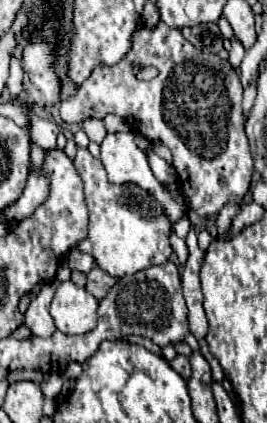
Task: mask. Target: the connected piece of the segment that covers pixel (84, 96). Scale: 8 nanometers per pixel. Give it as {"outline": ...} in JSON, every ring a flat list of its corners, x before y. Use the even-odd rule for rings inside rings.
{"outline":[[159,22,157,28,147,30,139,28,137,36,133,36,133,50,121,64,115,64,113,68,97,68,81,88,61,102,61,118,67,124,83,122,85,118,105,118,107,112,113,112,127,120,127,124,149,138,151,142,163,142,171,154,173,154,173,168,177,172,179,184,183,188,183,196,187,198,189,210,193,210,197,216,209,218,217,216,225,204,241,204,243,196,249,190,251,176,249,176,249,142,245,136,245,118,241,108,243,98,243,84,239,80,239,74,235,68,221,60,217,54,203,54,197,52,189,44,179,30,169,28,165,22],[133,66,155,66,159,70,157,78,151,82,139,80]]}

